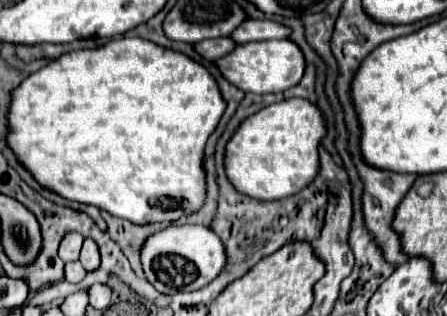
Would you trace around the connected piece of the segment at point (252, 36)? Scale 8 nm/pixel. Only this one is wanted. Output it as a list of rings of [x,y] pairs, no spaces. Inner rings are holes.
[[[245,19],[237,31],[233,31],[229,37],[235,43],[249,43],[249,41],[267,41],[267,39],[287,39],[289,29],[281,23],[267,21],[267,19]]]

